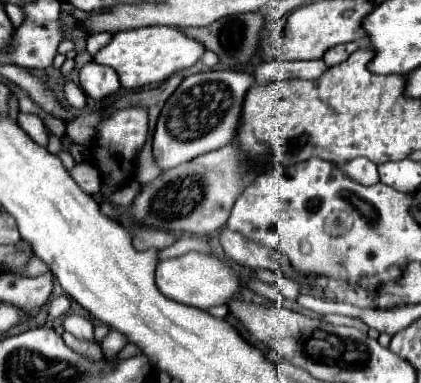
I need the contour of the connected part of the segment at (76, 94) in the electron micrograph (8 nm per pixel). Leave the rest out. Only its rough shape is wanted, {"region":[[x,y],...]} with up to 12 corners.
{"region":[[72,81],[64,87],[69,105],[82,109],[86,95]]}

